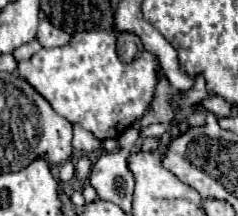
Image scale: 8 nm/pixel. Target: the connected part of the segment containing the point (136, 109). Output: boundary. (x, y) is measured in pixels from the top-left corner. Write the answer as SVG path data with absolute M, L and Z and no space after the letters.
M94 29L74 33L64 47L40 49L30 59L20 61L18 75L70 123L80 123L98 139L120 137L152 107L162 67L158 57L146 49L134 61L124 63L116 53L116 41L116 31Z

